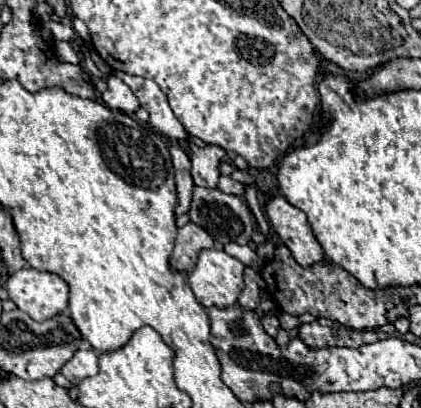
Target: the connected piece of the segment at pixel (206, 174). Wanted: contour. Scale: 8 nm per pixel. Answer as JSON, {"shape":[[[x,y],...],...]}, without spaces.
{"shape":[[[192,146],[190,162],[192,162],[192,178],[196,186],[216,188],[220,178],[220,164],[226,154],[220,146]]]}

